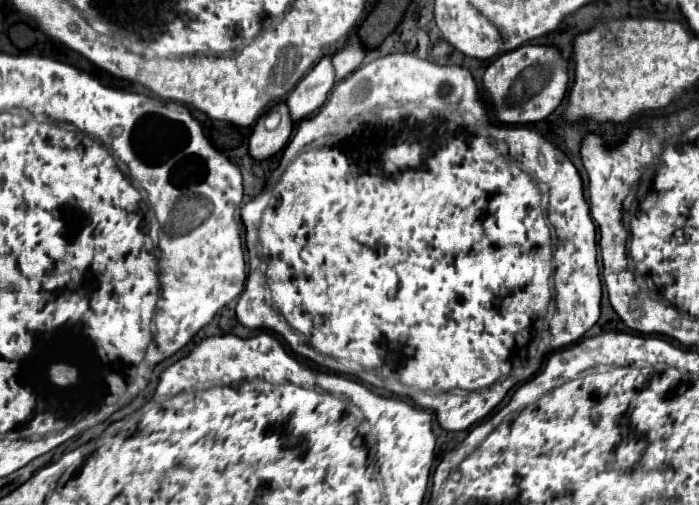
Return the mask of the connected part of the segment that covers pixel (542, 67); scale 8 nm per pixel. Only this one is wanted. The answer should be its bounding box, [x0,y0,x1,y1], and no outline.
[483,45,569,123]

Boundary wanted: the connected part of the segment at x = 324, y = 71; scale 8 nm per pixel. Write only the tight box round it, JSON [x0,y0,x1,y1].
[287,55,335,121]

